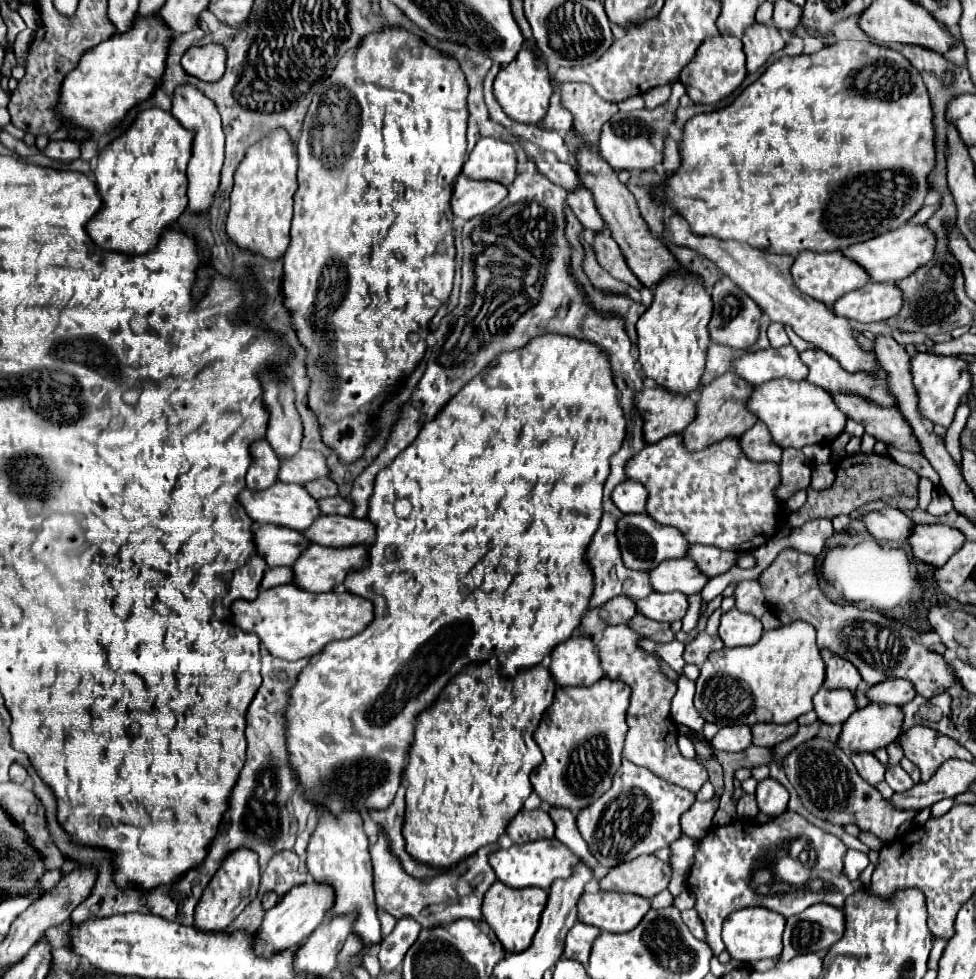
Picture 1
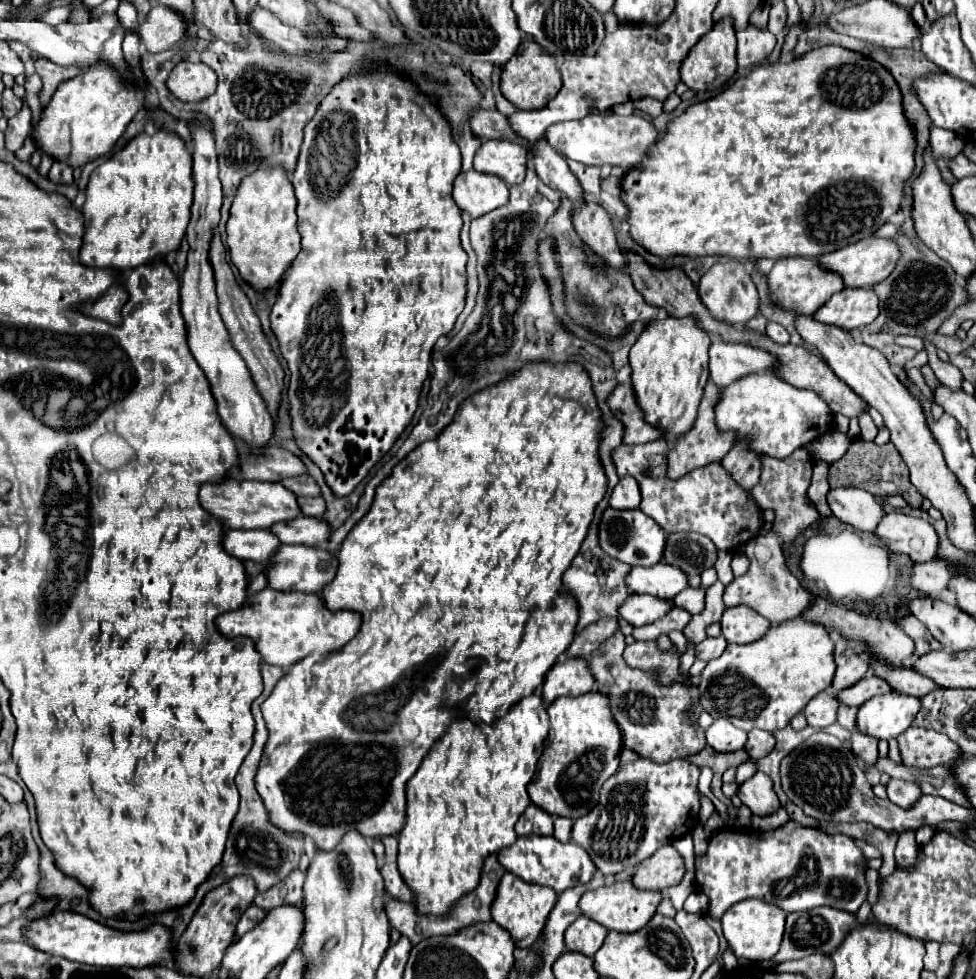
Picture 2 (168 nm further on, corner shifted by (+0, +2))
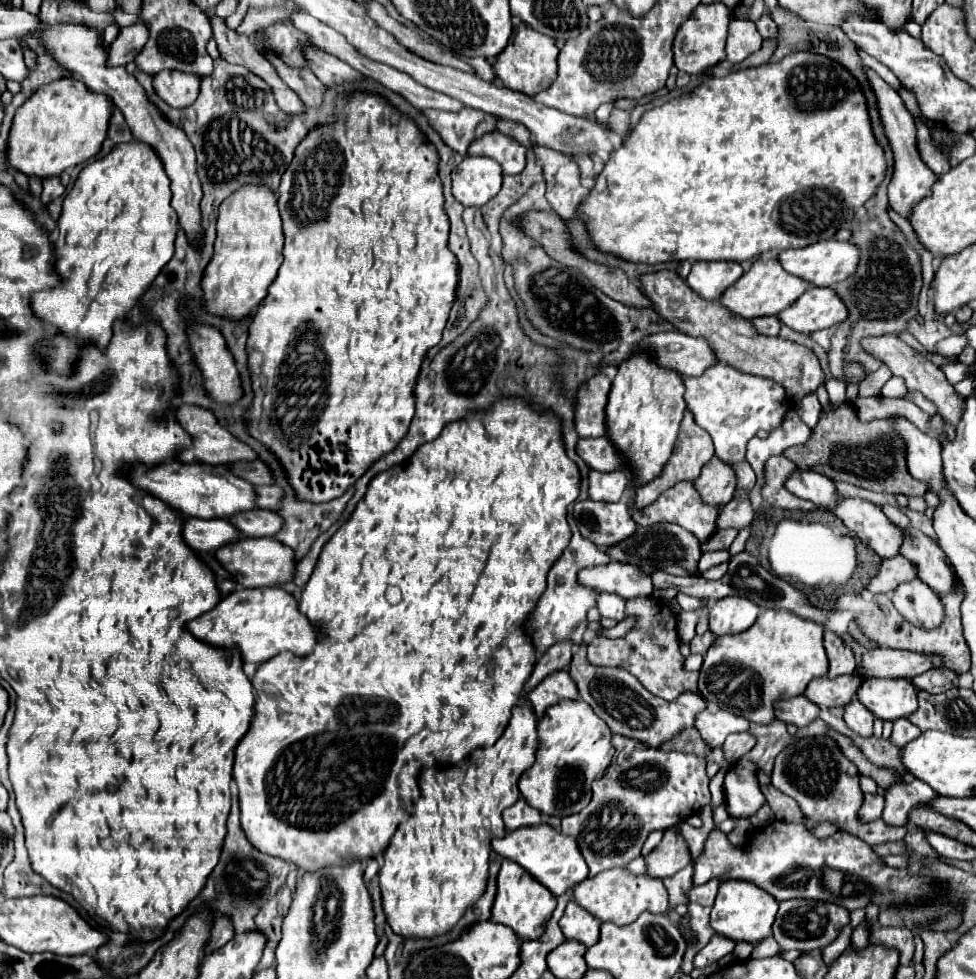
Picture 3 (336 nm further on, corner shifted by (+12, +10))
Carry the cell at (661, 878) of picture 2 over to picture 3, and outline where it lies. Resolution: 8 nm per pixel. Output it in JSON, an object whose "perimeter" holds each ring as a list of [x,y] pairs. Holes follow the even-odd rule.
{"perimeter":[[[674,825],[672,829],[664,831],[662,843],[646,857],[646,867],[648,875],[652,877],[668,877],[674,875],[676,871],[684,869],[690,863],[690,849],[686,839],[680,833],[680,827]]]}

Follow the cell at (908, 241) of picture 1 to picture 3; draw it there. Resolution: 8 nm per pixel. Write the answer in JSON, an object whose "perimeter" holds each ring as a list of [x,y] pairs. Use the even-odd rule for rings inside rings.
{"perimeter":[[[836,239],[818,241],[818,243],[804,247],[804,249],[786,249],[786,251],[780,251],[780,255],[778,255],[780,265],[790,275],[800,277],[814,287],[836,287],[840,281],[844,281],[844,277],[850,277],[850,273],[856,271],[858,259],[860,259],[860,253],[858,253],[856,245],[852,245],[850,241],[842,243]]]}

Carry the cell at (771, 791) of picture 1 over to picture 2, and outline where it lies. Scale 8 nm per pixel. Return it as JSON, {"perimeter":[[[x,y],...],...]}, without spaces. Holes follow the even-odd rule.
{"perimeter":[[[762,771],[738,787],[738,797],[754,815],[770,815],[780,809],[778,795],[772,789],[772,779]]]}

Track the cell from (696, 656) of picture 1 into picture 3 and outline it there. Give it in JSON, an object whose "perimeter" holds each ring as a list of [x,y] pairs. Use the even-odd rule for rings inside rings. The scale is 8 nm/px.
{"perimeter":[[[706,631],[704,635],[696,635],[692,641],[690,641],[690,649],[692,649],[692,653],[706,653],[708,649],[710,649],[710,645],[714,643],[714,633],[710,633],[710,631]]]}

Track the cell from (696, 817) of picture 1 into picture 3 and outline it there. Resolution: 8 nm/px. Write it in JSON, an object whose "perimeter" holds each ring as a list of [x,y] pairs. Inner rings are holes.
{"perimeter":[[[608,869],[584,879],[574,889],[574,899],[600,921],[612,921],[616,925],[628,925],[636,921],[644,911],[662,915],[669,907],[669,896],[662,879],[652,875],[634,875],[628,869]]]}

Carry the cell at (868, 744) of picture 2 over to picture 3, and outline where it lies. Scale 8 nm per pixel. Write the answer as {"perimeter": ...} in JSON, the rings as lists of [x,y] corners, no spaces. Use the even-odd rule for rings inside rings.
{"perimeter":[[[858,699],[850,701],[850,703],[844,707],[844,721],[846,721],[846,725],[848,725],[852,731],[860,733],[862,737],[872,735],[874,715],[872,715],[864,705],[860,705]]]}

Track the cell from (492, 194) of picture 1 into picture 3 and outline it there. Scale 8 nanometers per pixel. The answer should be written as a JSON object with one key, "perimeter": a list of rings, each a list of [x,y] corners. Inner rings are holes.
{"perimeter":[[[464,157],[452,171],[452,195],[464,207],[482,207],[502,187],[502,167],[488,157]]]}

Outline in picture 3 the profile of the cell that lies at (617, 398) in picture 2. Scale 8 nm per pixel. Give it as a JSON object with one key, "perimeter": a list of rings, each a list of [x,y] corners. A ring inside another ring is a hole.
{"perimeter":[[[596,373],[582,383],[574,395],[574,417],[578,437],[604,437],[604,405],[608,403],[610,379],[604,373]]]}

